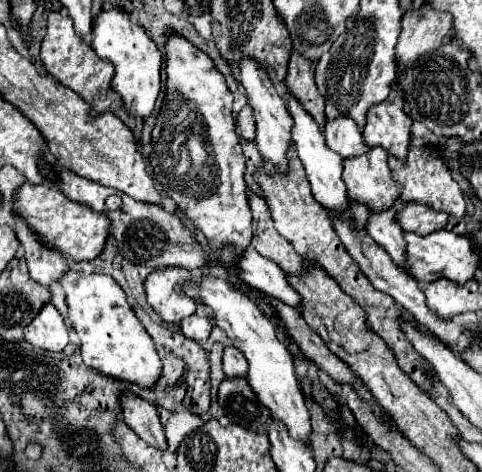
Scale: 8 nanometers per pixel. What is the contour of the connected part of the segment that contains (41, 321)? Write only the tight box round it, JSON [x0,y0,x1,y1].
[24,303,68,351]

